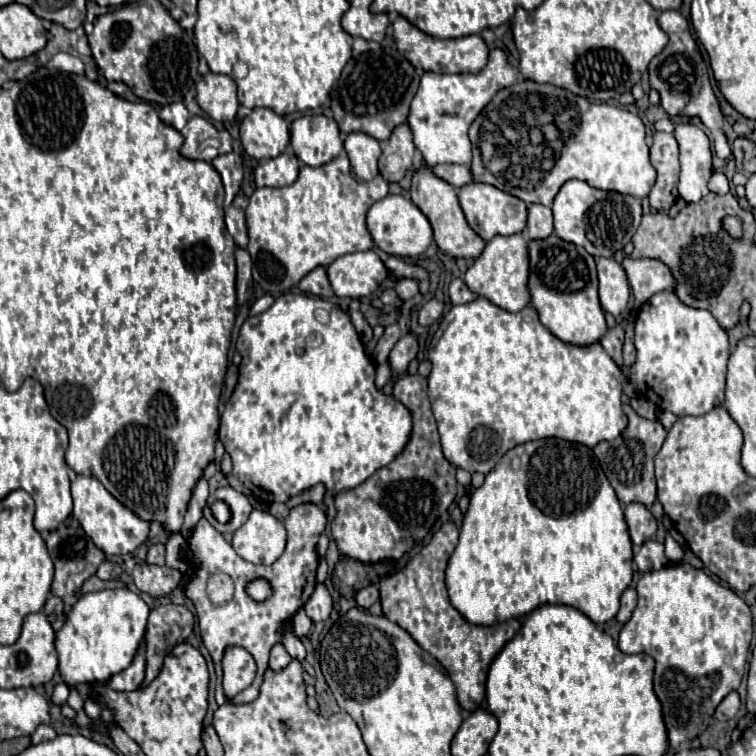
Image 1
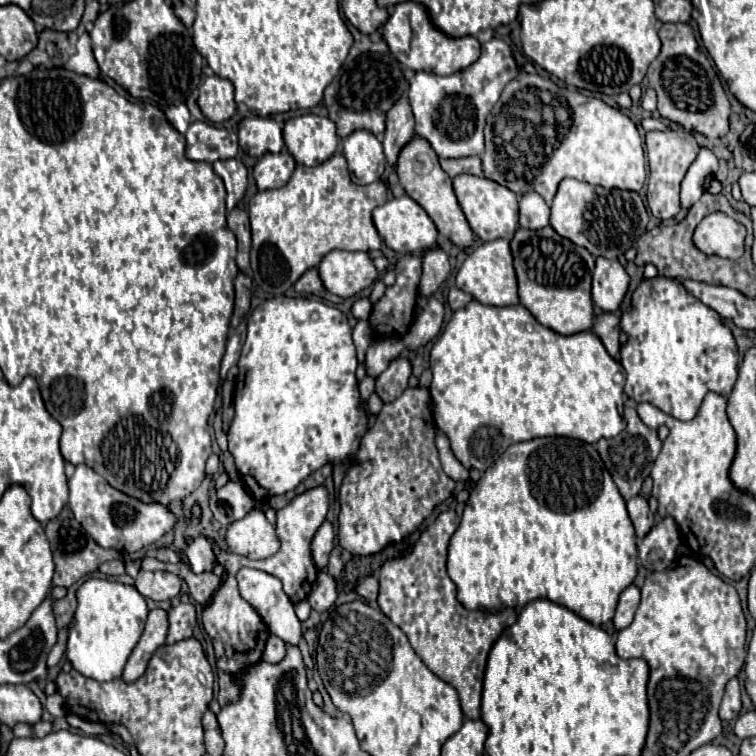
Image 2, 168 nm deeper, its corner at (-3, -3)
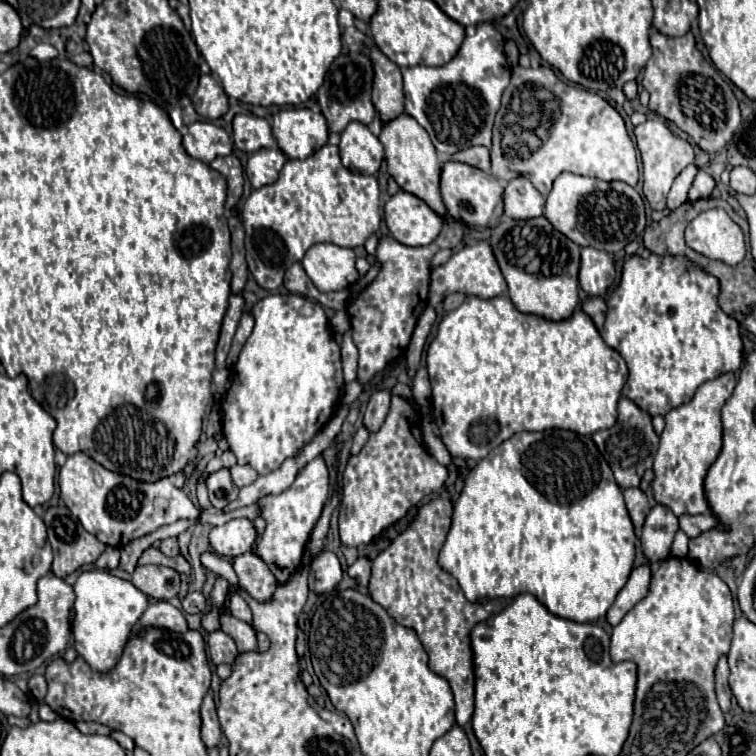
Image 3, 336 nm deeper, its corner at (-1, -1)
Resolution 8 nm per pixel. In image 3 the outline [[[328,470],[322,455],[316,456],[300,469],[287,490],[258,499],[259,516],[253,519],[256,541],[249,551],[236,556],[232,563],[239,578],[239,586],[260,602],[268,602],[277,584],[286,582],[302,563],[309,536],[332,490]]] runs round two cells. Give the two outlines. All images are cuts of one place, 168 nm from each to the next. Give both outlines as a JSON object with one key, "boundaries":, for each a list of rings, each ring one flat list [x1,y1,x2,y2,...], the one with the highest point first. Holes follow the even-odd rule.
{"boundaries":[[[322,455,316,456,300,469,287,490,258,499,259,515,266,521,266,529,257,545,257,556,266,562,279,583,286,582,302,563,309,536,320,519,332,490,328,470]],[[259,515,253,519,253,523,255,533,257,533,256,541,249,551,232,560,233,569,238,575,239,586,242,589,260,602,268,602,276,591,279,582,276,581,266,562,257,556,257,545,262,539,264,529,266,529,266,521]]]}

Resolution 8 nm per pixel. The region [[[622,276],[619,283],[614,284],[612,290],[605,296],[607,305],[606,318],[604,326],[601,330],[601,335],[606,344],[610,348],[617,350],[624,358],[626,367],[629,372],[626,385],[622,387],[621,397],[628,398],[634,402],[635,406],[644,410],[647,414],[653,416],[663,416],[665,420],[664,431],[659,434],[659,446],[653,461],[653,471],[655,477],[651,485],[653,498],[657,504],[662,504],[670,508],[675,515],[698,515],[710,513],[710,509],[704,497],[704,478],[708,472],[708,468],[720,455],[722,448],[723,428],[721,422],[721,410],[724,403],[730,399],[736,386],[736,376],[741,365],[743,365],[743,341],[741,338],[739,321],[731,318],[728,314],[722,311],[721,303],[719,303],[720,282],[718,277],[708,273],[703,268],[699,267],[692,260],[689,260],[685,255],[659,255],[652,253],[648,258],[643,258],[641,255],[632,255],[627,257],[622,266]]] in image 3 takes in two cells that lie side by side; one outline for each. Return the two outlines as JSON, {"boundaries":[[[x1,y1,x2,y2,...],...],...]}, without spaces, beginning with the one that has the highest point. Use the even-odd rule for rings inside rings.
{"boundaries":[[[652,253,648,258,643,258,641,255,627,257,624,266,622,266,621,275,619,283,614,284,612,290,605,296,607,305,606,318,601,330,603,340,605,340,610,348,614,348,614,350,617,350,621,354,629,372,626,385,622,387,621,397,628,398,628,400,634,402,635,406,650,414,651,417,665,416,670,410,690,402,694,397,696,389,707,380,714,380,714,378,718,378,721,374,728,372,738,374,744,359,743,341,740,335,741,325,735,318,731,318,731,316,722,311,721,303,719,303,720,282,718,277,708,273,708,271,699,267,698,264,689,260,685,255,659,255,658,253]],[[728,372,714,380,707,380,696,389,690,402,663,416,665,427,659,434,659,446,653,461,655,477,650,485,656,503,670,508,677,516,710,513,703,481,708,468,720,455,723,438,721,410,733,393,736,376]]]}

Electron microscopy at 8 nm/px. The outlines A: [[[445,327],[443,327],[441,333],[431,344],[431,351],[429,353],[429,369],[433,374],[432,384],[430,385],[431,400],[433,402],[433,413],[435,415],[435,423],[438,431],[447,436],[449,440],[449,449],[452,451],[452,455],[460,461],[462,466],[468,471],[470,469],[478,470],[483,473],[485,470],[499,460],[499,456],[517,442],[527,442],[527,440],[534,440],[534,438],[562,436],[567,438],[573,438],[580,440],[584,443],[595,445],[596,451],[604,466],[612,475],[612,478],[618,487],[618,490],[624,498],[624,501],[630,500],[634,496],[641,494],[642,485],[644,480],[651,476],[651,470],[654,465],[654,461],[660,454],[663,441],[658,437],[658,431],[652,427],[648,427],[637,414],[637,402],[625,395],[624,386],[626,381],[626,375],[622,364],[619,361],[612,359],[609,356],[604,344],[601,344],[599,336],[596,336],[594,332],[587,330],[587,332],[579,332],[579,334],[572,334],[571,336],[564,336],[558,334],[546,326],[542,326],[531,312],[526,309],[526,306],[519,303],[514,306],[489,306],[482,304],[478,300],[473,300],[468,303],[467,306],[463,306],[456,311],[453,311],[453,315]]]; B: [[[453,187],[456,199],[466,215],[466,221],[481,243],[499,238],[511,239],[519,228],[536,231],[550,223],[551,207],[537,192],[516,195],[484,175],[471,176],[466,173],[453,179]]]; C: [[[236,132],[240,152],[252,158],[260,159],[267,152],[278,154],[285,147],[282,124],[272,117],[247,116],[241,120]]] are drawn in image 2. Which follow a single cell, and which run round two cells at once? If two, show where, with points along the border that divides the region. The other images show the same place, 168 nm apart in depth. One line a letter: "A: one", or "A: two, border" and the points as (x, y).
A: two, border (625, 395), (622, 401), (623, 430), (613, 437), (602, 437), (595, 444)
B: two, border (519, 195), (519, 211), (519, 227)
C: one

